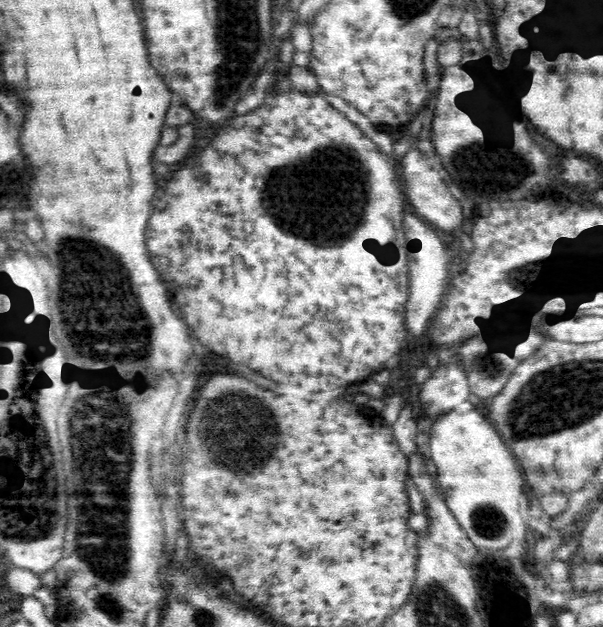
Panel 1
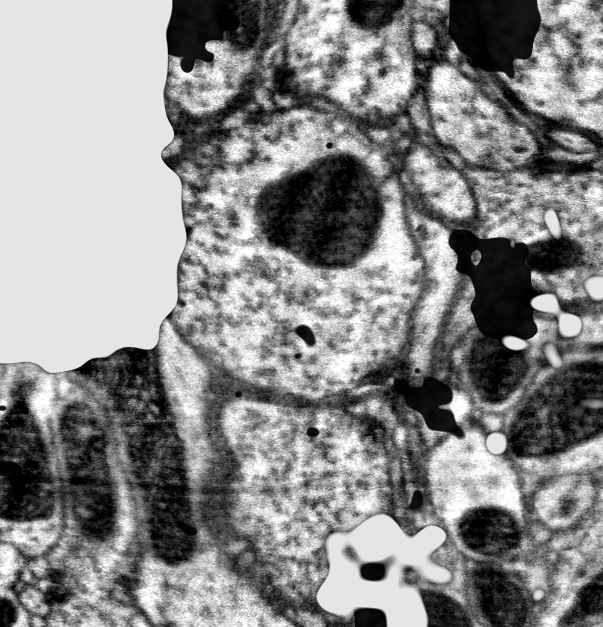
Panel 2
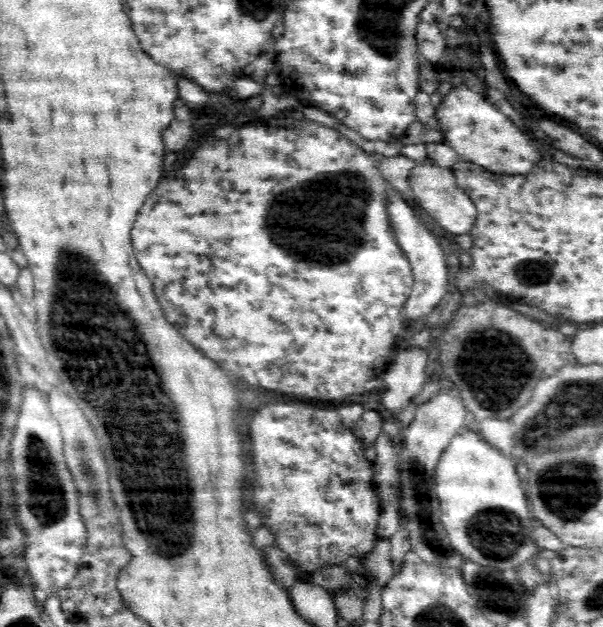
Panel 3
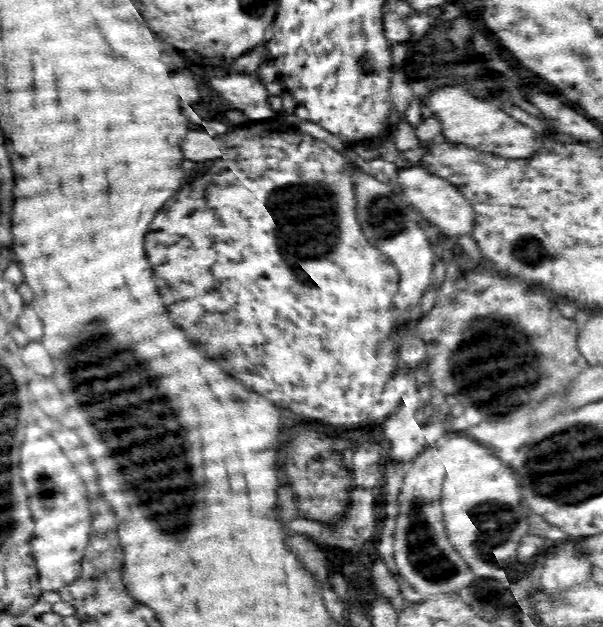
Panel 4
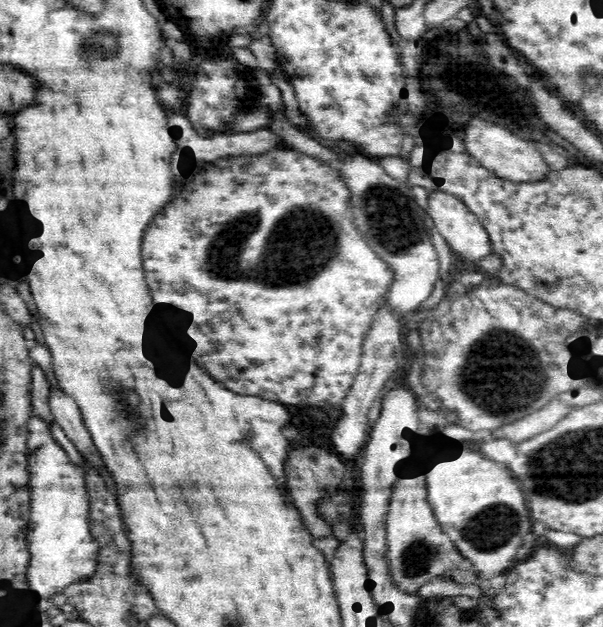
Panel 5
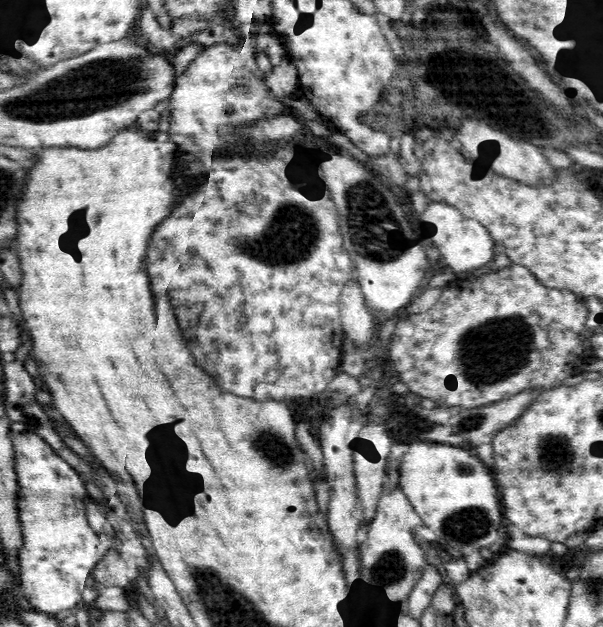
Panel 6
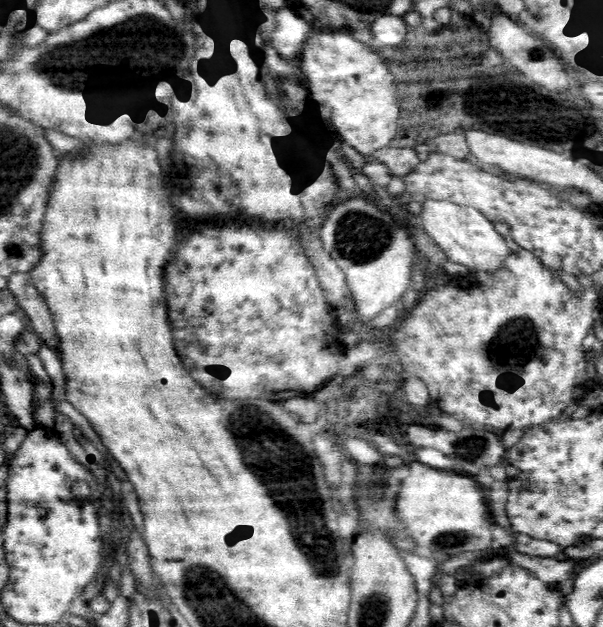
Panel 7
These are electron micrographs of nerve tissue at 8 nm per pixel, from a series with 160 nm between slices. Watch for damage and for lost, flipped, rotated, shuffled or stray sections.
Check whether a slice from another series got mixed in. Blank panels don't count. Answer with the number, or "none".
none

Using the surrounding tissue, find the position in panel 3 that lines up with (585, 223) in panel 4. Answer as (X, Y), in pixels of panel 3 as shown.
(583, 245)

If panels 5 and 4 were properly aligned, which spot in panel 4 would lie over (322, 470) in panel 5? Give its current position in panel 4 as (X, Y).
(330, 482)

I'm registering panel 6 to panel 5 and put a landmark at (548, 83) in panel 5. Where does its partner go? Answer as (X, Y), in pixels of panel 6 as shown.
(529, 70)

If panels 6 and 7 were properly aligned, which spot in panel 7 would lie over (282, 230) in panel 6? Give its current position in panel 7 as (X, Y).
(275, 258)

